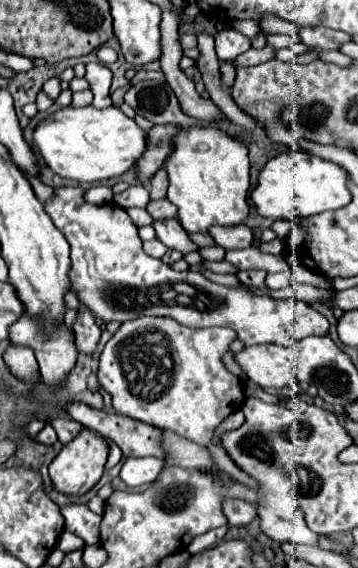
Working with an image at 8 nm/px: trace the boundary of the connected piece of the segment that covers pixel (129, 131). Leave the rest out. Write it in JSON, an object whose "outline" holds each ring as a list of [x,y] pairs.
{"outline":[[[66,106],[36,126],[34,146],[44,158],[44,162],[58,176],[82,184],[118,178],[124,172],[132,170],[136,166],[136,160],[140,160],[144,148],[148,146],[148,132],[144,132],[132,118],[128,118],[116,106]]]}

